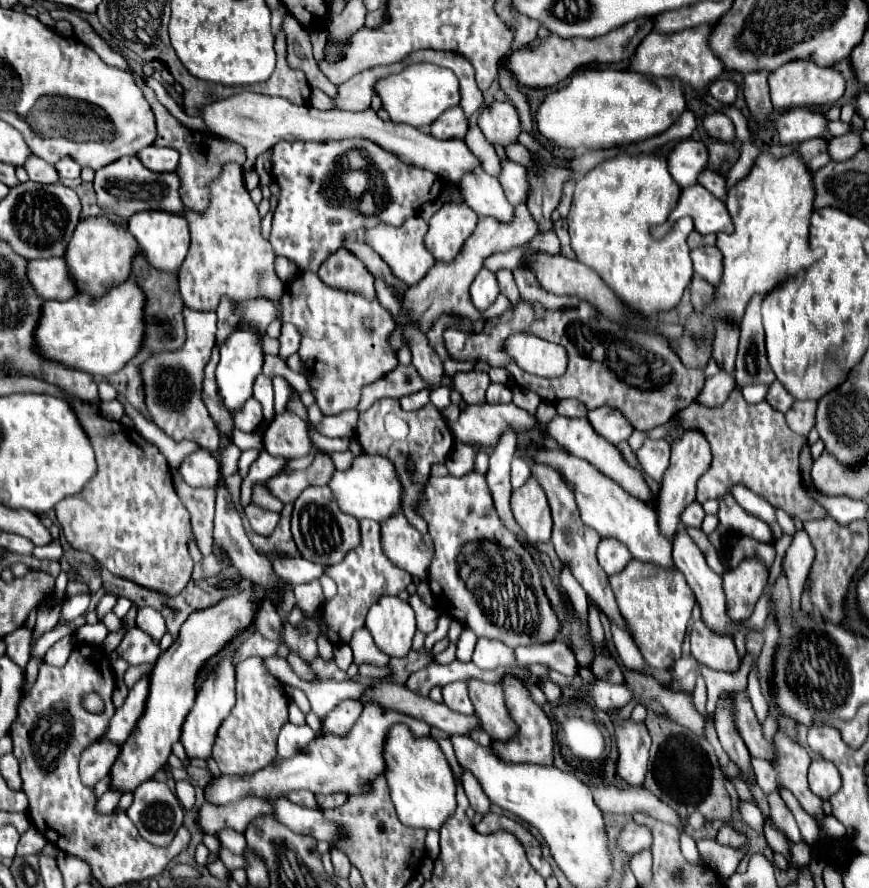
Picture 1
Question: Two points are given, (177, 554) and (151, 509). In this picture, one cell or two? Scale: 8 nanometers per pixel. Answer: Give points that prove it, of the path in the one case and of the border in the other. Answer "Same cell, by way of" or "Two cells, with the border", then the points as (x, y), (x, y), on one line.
Same cell, by way of (167, 561)

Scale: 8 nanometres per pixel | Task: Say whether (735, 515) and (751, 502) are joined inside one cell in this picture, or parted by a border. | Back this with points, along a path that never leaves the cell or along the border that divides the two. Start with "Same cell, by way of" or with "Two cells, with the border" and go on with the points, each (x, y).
Two cells, with the border (730, 493), (733, 495), (733, 499), (747, 513), (771, 525), (774, 542)

